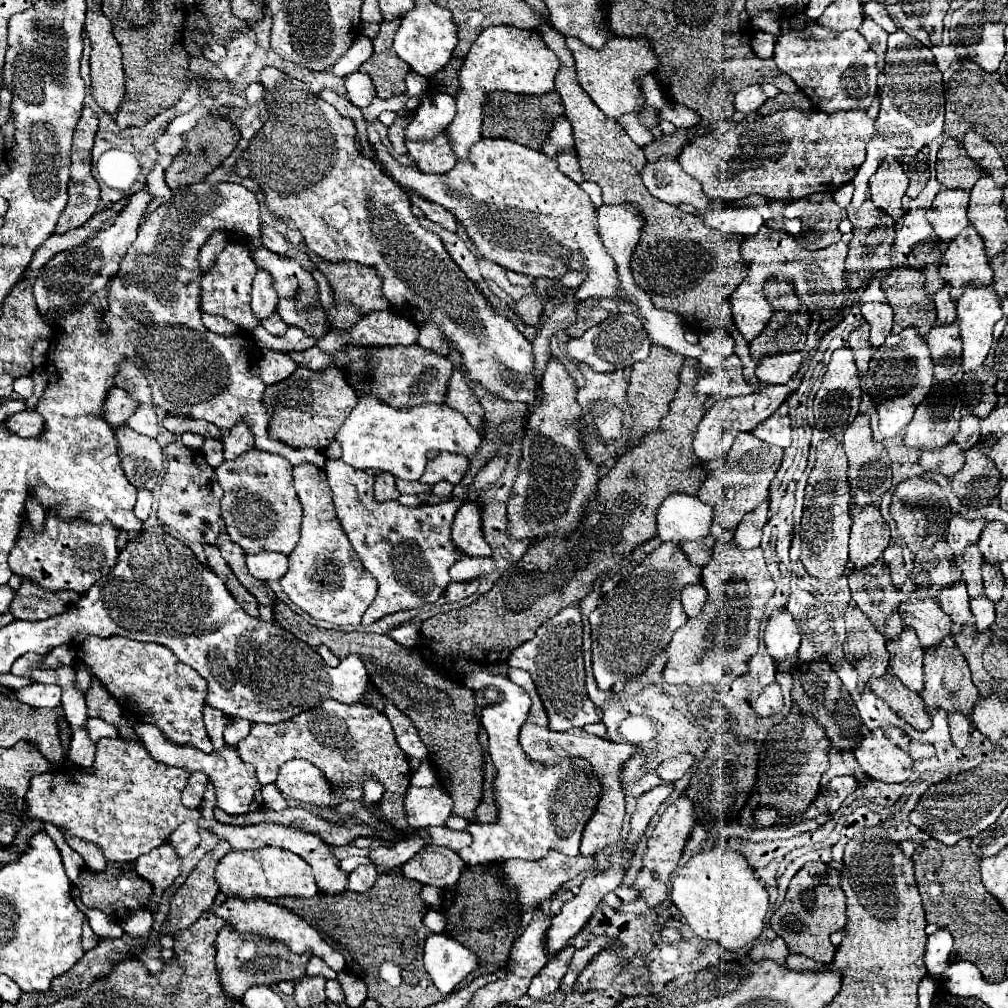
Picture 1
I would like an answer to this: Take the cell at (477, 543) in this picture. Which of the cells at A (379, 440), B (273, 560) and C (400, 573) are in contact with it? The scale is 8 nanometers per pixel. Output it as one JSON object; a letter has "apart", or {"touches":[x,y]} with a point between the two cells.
{"A":"apart","B":"apart","C":{"touches":[451,530]}}

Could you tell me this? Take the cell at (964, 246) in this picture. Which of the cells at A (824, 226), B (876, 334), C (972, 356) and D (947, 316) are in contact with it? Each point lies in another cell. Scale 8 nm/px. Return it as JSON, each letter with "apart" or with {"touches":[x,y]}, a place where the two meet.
{"A":"apart","B":"apart","C":{"touches":[972,287]},"D":{"touches":[949,292]}}

